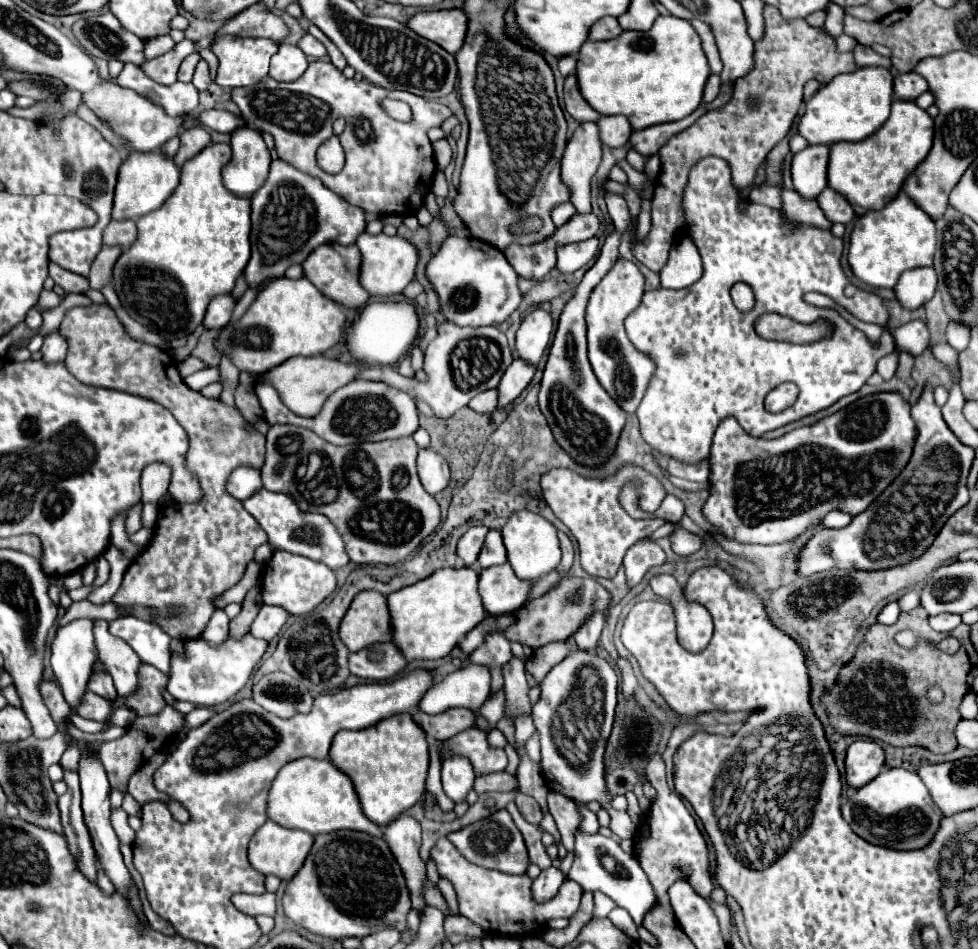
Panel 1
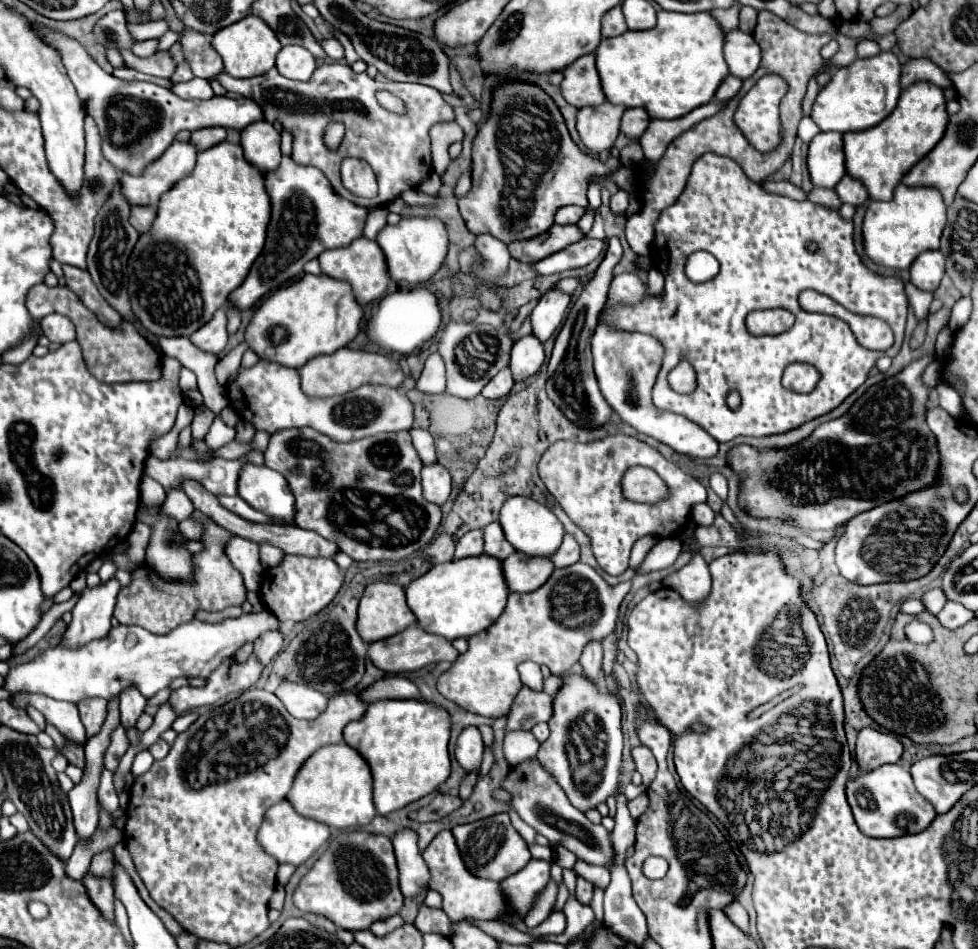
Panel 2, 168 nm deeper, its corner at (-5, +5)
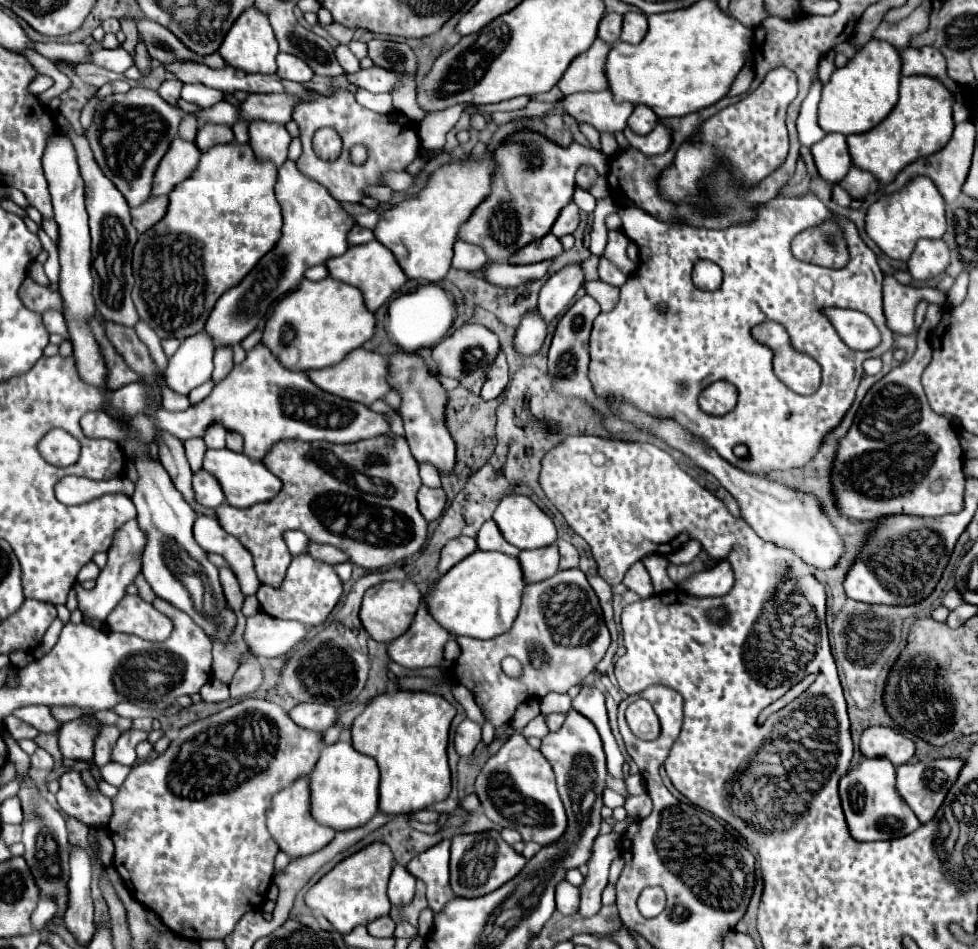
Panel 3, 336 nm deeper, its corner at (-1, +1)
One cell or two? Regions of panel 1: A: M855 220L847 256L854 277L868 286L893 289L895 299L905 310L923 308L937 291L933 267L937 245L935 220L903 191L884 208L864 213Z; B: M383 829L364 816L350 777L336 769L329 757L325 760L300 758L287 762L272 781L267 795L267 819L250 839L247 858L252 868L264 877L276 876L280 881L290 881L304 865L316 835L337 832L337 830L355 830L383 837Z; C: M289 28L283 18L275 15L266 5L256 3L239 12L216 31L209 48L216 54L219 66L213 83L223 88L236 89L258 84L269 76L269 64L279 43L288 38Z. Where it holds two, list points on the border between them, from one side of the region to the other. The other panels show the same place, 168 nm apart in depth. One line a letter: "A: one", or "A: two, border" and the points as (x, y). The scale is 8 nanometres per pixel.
A: two, border (932, 267), (914, 267), (906, 270), (897, 279), (895, 286), (892, 288)
B: two, border (267, 819), (272, 819), (283, 827), (299, 828), (307, 831), (313, 837)
C: two, border (213, 41), (224, 34), (232, 34), (236, 36), (268, 37), (278, 43)

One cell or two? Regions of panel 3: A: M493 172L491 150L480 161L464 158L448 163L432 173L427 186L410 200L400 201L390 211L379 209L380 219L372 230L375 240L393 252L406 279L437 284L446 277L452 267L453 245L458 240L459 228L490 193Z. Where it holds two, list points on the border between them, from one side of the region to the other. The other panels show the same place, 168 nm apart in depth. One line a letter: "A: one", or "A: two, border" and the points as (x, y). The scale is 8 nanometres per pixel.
A: one

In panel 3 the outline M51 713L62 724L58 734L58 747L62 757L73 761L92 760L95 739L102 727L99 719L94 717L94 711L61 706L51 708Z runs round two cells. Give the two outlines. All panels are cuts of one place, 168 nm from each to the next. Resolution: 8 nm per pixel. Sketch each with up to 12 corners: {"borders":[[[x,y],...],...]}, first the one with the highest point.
{"borders":[[[61,706],[51,708],[62,724],[72,719],[94,714],[94,711],[70,709]],[[94,714],[62,723],[62,757],[94,757],[102,723]]]}

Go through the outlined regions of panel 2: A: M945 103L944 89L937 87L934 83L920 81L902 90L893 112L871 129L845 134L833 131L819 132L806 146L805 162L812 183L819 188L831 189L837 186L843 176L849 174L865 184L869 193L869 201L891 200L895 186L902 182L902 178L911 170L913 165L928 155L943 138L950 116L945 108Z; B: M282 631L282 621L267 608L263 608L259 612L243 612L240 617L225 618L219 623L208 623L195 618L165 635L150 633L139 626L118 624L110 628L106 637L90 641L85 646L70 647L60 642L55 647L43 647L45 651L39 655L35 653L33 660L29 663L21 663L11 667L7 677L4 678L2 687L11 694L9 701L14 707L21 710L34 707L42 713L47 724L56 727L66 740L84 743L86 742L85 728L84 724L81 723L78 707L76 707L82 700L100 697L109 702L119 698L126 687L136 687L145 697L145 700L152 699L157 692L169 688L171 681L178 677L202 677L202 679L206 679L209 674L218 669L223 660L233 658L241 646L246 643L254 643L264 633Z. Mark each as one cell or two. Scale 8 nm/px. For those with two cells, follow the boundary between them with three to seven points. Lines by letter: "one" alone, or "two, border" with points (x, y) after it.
A: two, border (843, 134), (844, 161), (847, 173)
B: two, border (11, 696), (18, 692), (39, 693), (56, 700), (71, 702), (75, 706)

